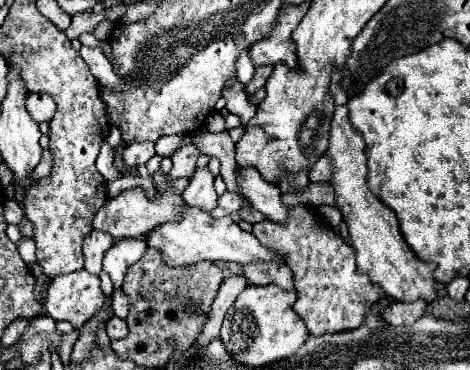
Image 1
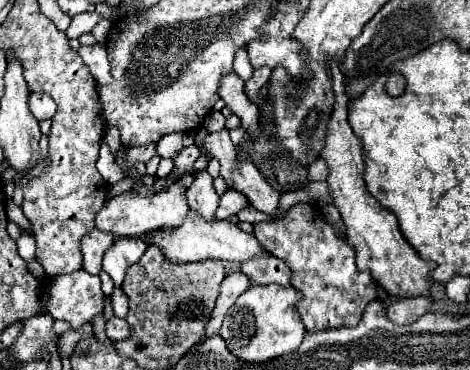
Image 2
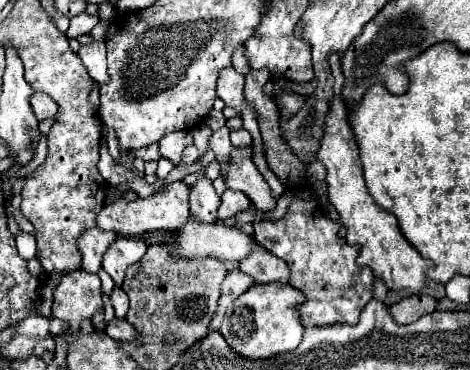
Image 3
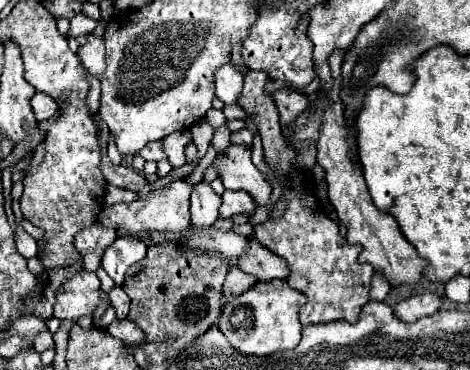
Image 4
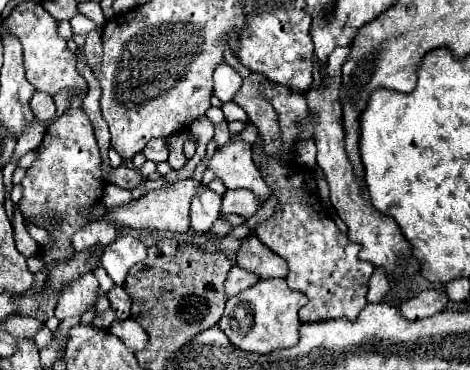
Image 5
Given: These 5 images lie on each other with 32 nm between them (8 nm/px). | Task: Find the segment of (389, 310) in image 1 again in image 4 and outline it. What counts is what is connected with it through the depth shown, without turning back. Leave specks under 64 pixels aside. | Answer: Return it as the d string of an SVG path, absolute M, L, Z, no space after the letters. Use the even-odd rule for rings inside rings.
M422 292L422 294L416 294L416 296L406 298L400 304L396 304L394 312L404 322L416 322L418 318L432 316L434 312L438 312L442 306L442 300L444 298L438 296L436 292Z

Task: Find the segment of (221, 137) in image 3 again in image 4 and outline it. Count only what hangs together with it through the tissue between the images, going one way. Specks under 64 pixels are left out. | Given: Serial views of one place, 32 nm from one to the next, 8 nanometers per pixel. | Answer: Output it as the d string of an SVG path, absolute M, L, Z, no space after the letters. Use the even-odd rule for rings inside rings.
M222 124L220 128L216 128L214 138L212 138L212 144L214 144L214 148L216 148L218 154L228 148L228 144L230 144L230 130L226 128L226 124Z

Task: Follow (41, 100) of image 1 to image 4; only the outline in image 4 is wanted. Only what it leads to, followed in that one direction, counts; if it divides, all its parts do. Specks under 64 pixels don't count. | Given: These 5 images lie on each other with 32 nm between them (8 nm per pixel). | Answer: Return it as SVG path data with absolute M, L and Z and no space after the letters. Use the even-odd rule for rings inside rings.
M36 92L36 94L32 96L32 110L34 110L38 122L50 120L50 118L54 118L54 114L56 114L56 102L54 102L54 98L50 98L48 94Z

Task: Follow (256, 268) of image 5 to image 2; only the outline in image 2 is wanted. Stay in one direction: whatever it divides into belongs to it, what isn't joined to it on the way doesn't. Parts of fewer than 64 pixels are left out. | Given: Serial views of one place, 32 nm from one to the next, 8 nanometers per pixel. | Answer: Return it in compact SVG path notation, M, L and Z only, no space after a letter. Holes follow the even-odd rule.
M260 254L252 260L246 260L240 264L240 270L252 280L252 284L290 284L290 268L284 260L272 256L272 254Z

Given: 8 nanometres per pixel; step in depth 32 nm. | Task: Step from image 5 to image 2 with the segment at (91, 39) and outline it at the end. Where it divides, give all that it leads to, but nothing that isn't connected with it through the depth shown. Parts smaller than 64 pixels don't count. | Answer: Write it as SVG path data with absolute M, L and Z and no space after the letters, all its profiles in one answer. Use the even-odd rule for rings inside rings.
M104 44L80 46L78 54L82 56L84 64L90 68L92 78L94 78L100 86L112 82L112 76L110 76L110 64L108 64L108 58L106 58L106 48L104 48Z

